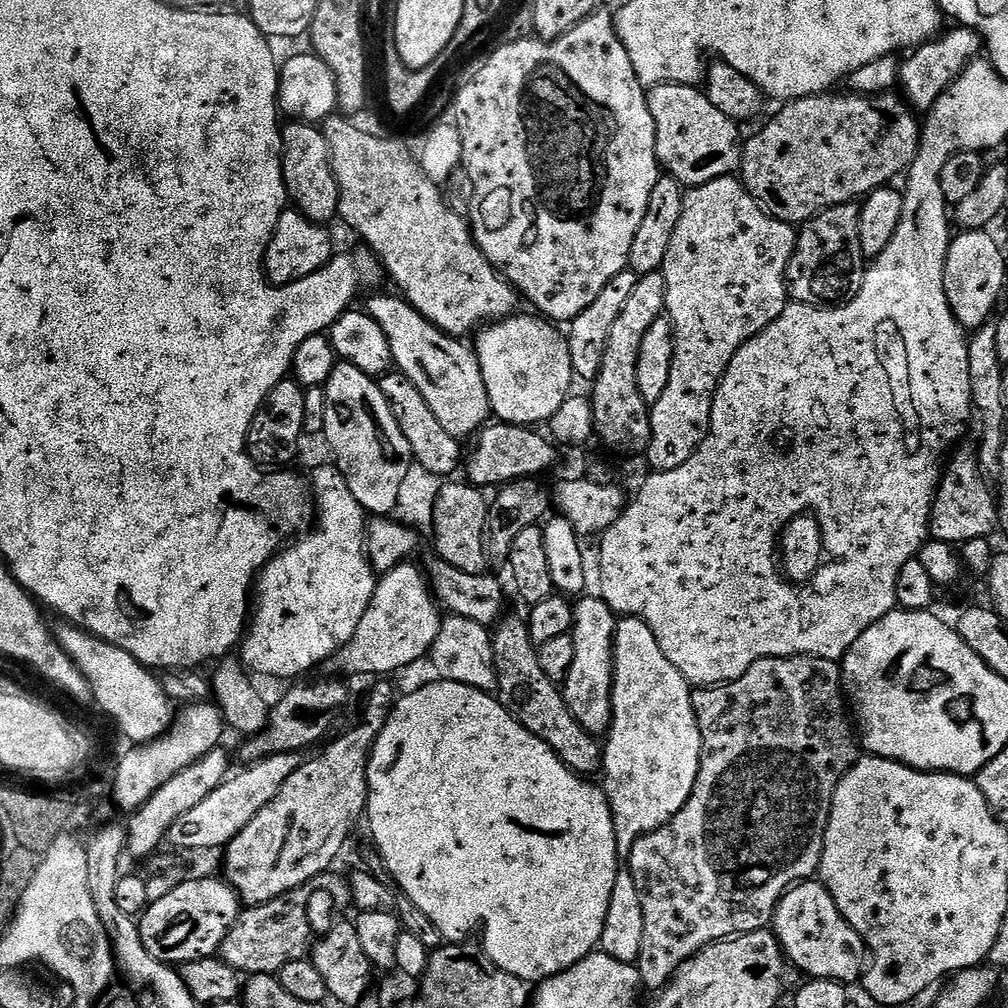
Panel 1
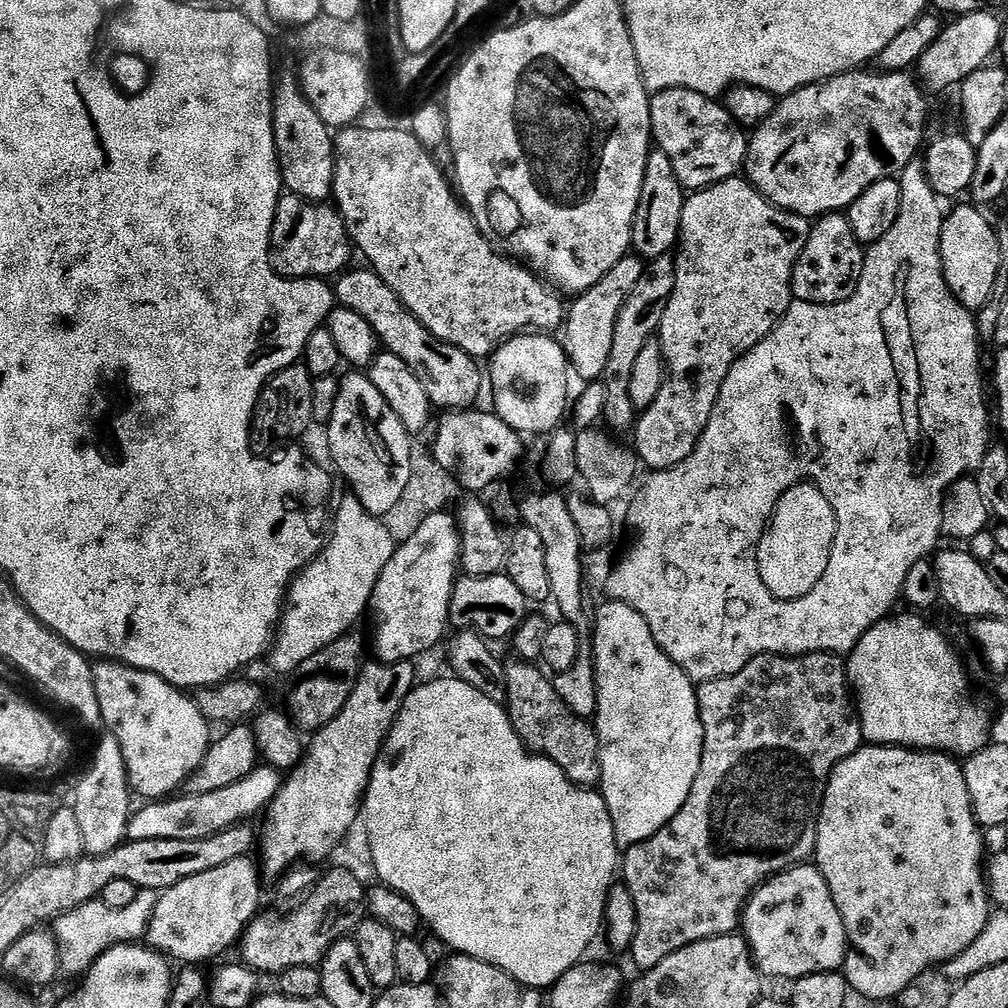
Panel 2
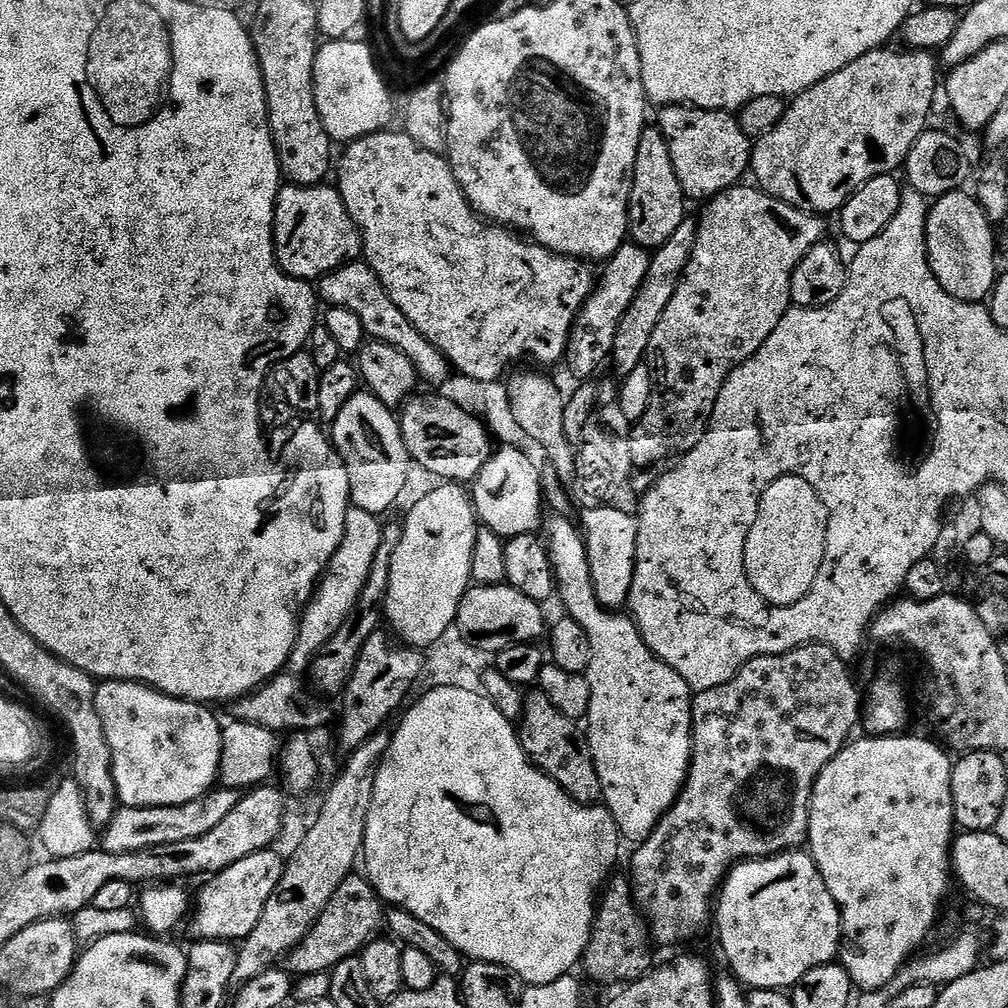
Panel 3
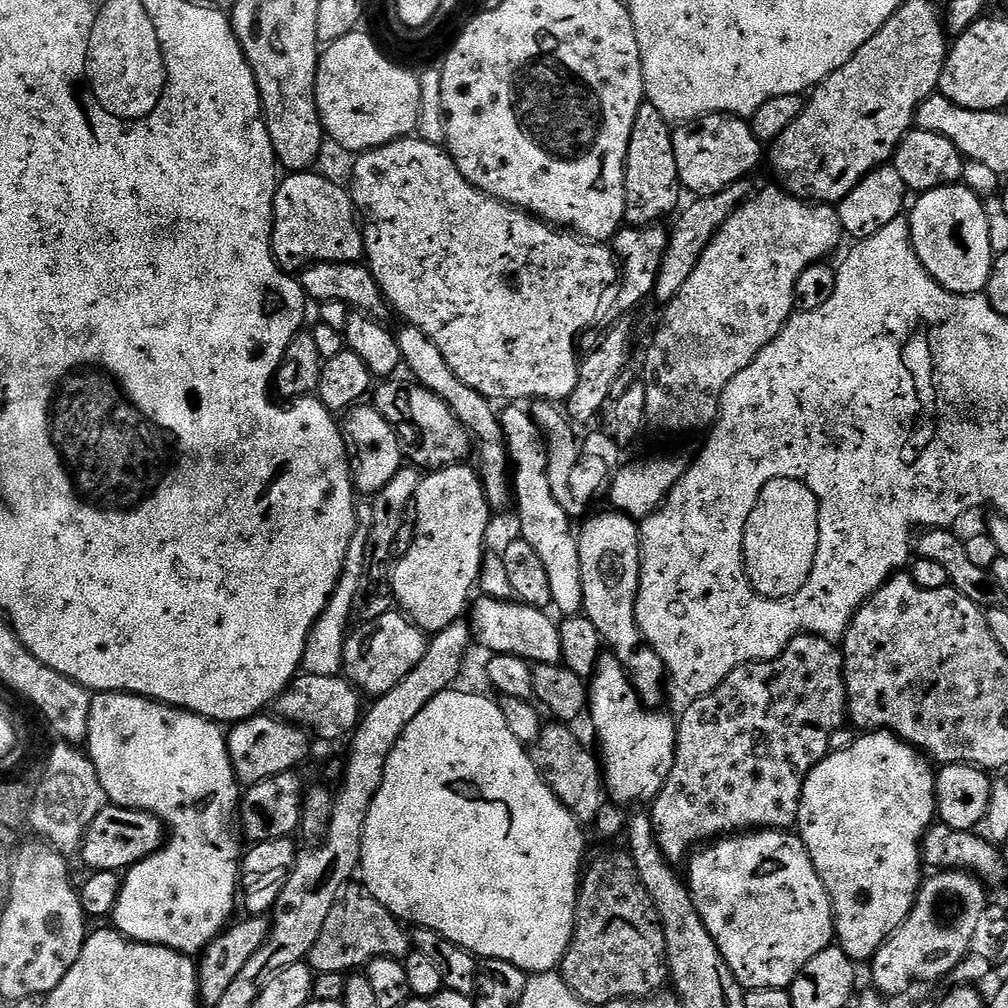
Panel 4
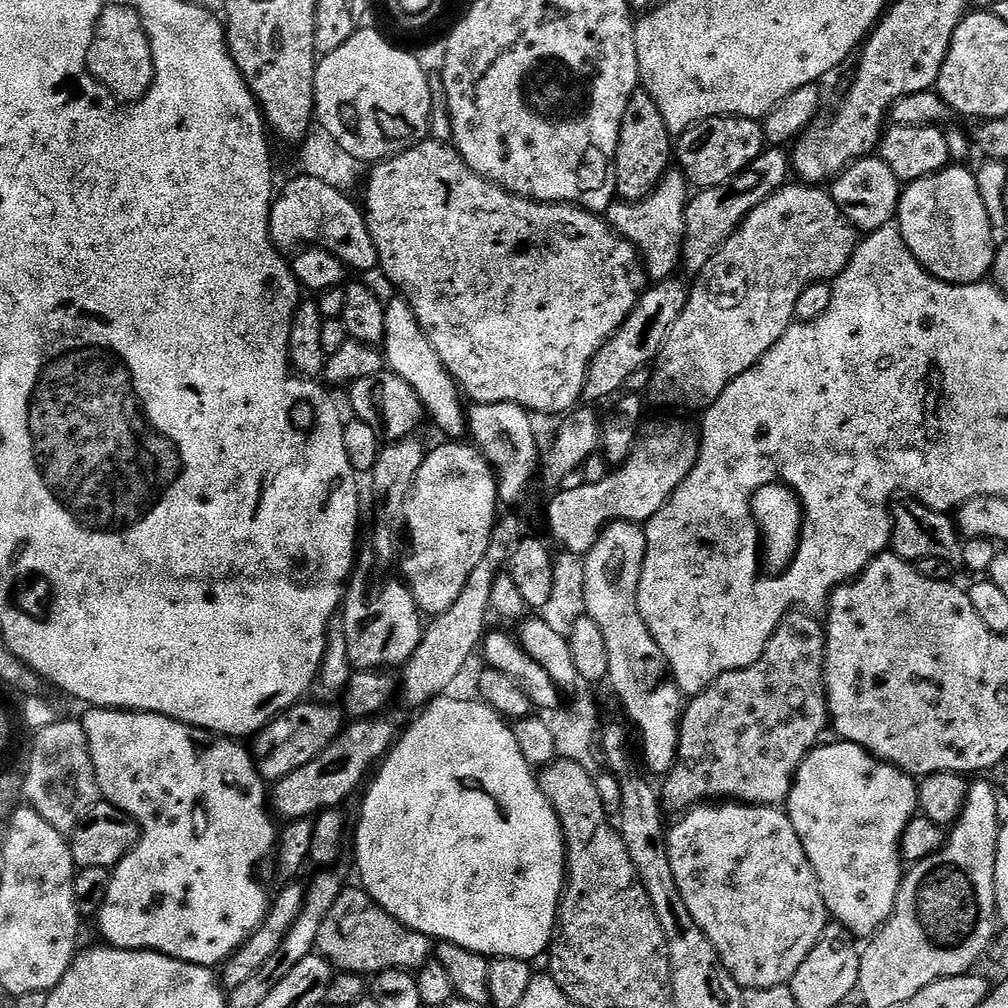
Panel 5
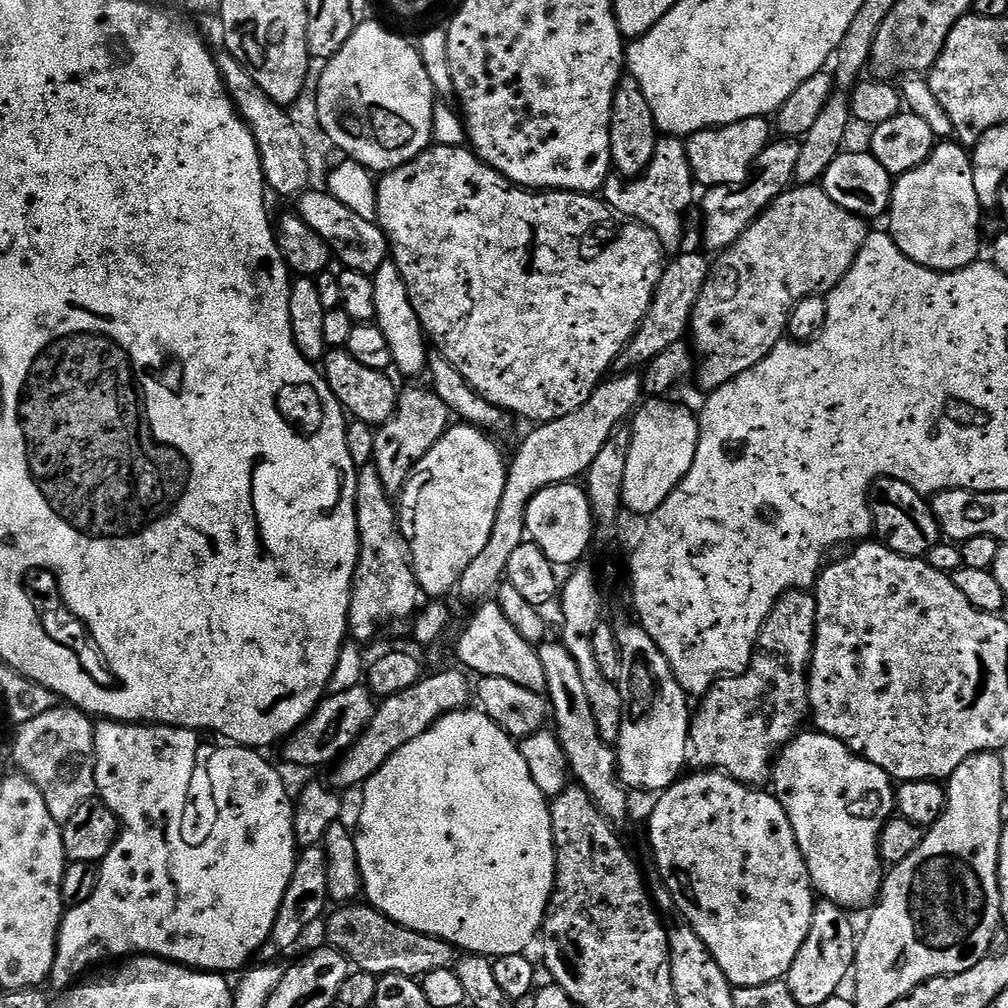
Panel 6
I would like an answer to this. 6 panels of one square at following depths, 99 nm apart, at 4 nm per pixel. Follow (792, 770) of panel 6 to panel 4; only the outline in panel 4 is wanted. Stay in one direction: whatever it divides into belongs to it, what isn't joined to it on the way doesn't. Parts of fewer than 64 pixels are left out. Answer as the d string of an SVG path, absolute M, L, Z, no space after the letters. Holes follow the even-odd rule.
M872 730L867 734L860 734L860 737L858 737L849 748L838 748L839 747L829 751L824 759L819 760L814 766L814 770L810 770L810 774L806 778L804 789L802 790L802 798L800 799L798 835L814 862L814 870L818 870L818 874L826 886L828 897L832 900L832 913L836 915L835 939L838 941L838 947L840 947L853 962L861 962L860 960L868 962L875 956L876 951L890 939L892 933L900 929L902 922L910 914L910 910L914 905L916 905L916 893L919 892L922 883L920 868L922 869L922 845L924 835L937 819L937 769L934 767L933 761L929 760L924 753L912 747L912 745L904 743L904 741L901 740L899 736L894 735L894 733L883 730Z

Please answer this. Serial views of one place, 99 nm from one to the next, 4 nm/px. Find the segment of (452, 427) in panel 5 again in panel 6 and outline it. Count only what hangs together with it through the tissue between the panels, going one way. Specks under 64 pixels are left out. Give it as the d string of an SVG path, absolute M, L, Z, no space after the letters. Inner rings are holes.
M389 258L378 271L371 273L371 277L374 282L376 310L374 323L378 330L382 330L382 334L386 334L386 343L390 346L395 371L400 371L404 376L425 375L430 359L430 344L424 335L422 322L414 310L414 302L410 302L410 290L406 290L402 270L398 270L395 260Z

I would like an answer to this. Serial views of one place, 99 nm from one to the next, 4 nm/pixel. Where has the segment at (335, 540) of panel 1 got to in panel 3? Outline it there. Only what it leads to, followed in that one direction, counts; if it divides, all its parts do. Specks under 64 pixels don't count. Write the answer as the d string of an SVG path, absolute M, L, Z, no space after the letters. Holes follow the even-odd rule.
M349 507L346 514L346 530L338 550L332 561L328 563L328 571L316 585L316 592L309 600L307 608L299 617L300 629L296 635L296 645L288 659L288 668L293 673L304 674L312 667L312 661L323 652L324 647L338 634L338 626L346 622L350 610L358 602L362 594L362 586L366 586L366 578L370 574L370 566L374 566L374 554L378 554L378 546L384 537L381 517L370 514L361 508Z

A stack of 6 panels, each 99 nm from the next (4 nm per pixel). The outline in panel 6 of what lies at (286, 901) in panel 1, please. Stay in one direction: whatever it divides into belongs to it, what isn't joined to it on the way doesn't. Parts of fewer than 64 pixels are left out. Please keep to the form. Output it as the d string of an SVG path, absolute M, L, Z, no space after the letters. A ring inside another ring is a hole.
M353 902L335 909L336 913L328 920L328 940L327 943L338 949L339 952L348 960L349 965L355 966L359 971L369 972L376 977L386 974L406 974L423 978L430 974L430 970L442 970L443 968L452 968L458 959L457 949L450 942L446 942L437 936L427 936L421 932L410 930L382 914L377 908L373 908L367 902Z

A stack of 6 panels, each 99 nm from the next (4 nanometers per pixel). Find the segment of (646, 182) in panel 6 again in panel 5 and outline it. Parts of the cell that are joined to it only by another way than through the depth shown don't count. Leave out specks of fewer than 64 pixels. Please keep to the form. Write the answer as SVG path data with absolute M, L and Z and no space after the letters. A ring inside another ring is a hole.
M670 170L660 179L657 188L646 198L633 204L613 202L608 207L606 213L608 225L619 236L635 244L649 281L669 280L677 275L681 267L686 232L686 206L689 199L690 185L685 180L683 172Z

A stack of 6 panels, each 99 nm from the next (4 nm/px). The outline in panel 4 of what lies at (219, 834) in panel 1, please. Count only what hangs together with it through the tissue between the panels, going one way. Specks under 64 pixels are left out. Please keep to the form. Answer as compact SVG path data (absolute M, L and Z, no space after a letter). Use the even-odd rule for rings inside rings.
M106 806L90 822L90 826L84 835L84 842L78 849L78 856L84 859L85 869L101 872L123 873L142 862L150 854L154 854L166 843L166 825L154 814L143 812L137 808L117 808Z

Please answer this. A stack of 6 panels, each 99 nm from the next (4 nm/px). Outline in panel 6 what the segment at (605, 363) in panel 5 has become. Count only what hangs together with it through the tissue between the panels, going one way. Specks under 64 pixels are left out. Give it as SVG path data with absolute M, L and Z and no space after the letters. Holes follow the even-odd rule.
M679 253L664 267L662 278L655 288L650 310L640 323L634 339L627 344L622 354L615 360L613 371L618 374L633 371L645 365L666 350L683 341L691 327L693 308L708 280L711 263L700 254ZM673 260L673 261L672 261ZM684 335L684 337L682 337Z

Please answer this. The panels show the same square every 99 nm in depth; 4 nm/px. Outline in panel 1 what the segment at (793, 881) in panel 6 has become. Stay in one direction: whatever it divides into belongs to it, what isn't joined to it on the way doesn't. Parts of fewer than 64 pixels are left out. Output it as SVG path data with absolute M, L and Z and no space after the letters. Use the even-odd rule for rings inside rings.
M805 882L790 888L772 913L771 927L793 969L809 972L817 980L859 981L866 967L864 939L846 922L834 898L819 882Z

